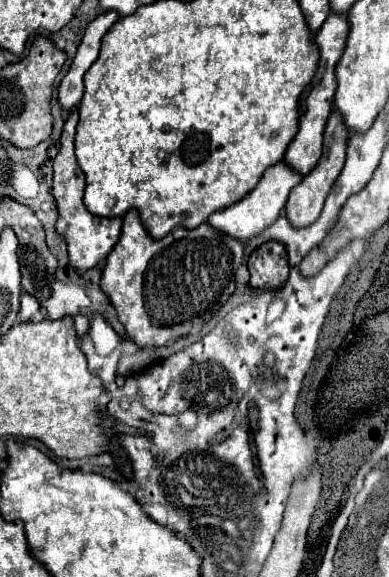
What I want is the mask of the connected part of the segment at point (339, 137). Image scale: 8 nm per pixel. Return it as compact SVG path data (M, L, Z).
M329 115L327 119L327 125L325 125L325 133L323 133L323 155L317 163L317 167L303 177L303 181L291 191L289 199L287 199L287 205L285 205L285 217L289 219L289 223L295 227L295 229L301 229L301 227L307 227L311 225L313 221L319 219L319 213L323 209L323 203L337 179L337 175L341 173L343 169L343 163L345 163L345 149L347 149L347 137L345 131L341 131L341 119L337 119L337 115Z

